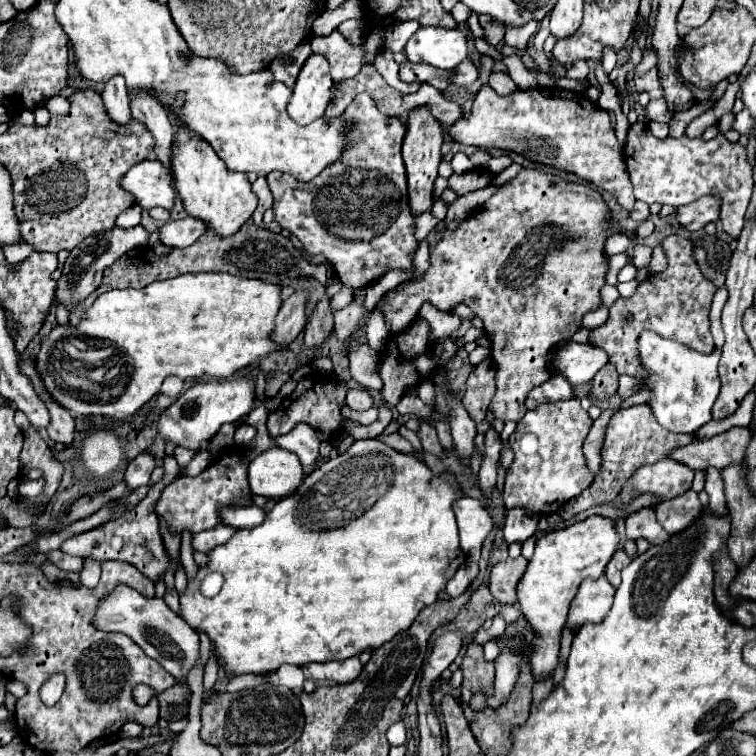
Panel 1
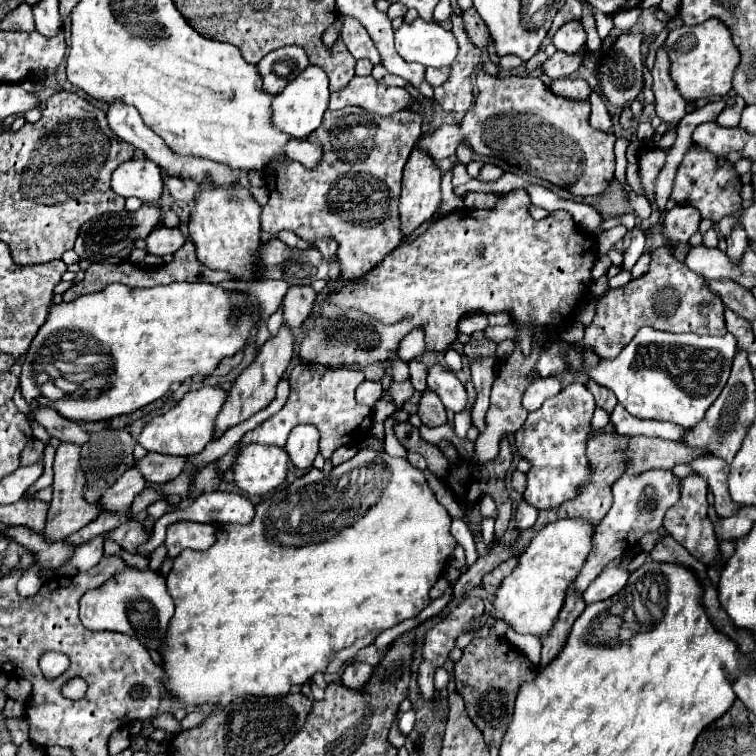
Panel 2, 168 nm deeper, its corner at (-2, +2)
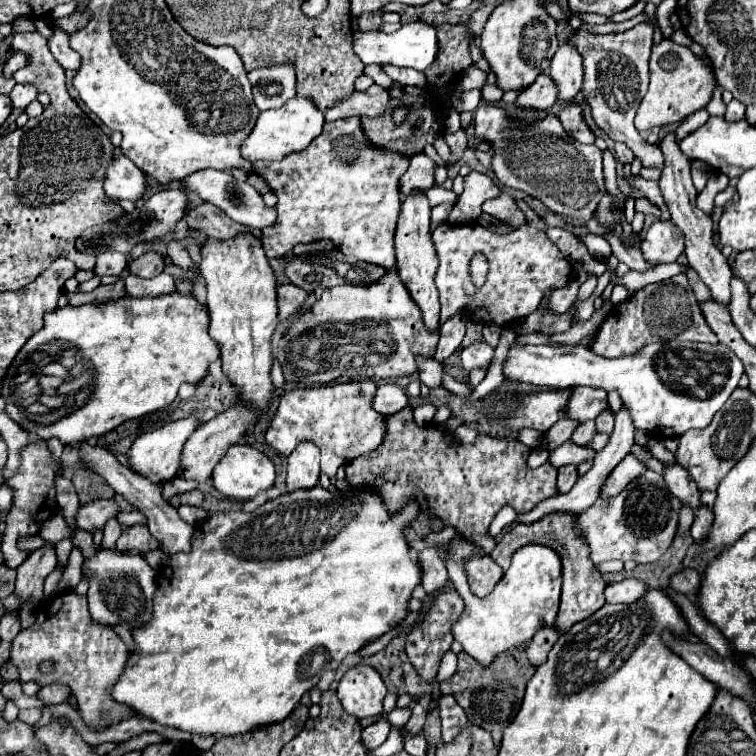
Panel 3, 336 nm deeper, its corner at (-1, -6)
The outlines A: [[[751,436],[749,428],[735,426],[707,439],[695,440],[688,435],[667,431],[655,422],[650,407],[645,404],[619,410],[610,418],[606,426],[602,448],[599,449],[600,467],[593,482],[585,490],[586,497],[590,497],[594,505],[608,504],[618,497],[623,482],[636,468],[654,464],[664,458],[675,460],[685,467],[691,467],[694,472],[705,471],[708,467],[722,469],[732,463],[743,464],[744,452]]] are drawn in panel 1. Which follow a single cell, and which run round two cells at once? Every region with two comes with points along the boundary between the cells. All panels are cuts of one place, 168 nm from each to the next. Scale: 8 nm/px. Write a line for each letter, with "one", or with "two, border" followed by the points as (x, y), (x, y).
A: two, border (694, 440), (682, 446), (677, 446), (667, 457)

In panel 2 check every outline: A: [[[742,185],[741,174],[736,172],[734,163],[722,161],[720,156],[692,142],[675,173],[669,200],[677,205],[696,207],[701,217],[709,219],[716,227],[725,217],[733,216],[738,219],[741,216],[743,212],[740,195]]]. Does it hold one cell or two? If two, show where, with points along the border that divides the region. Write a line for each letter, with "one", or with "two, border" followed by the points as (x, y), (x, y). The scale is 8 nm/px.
A: one

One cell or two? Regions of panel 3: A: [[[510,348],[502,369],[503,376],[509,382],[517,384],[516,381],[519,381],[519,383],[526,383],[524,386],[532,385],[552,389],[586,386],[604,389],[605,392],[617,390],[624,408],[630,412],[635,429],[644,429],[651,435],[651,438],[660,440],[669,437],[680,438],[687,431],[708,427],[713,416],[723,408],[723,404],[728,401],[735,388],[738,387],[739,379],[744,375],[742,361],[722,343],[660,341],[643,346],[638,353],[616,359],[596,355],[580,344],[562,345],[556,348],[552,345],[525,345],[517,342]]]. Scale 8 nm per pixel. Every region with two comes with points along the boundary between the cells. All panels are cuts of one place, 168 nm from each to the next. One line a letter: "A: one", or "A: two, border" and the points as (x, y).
A: one

